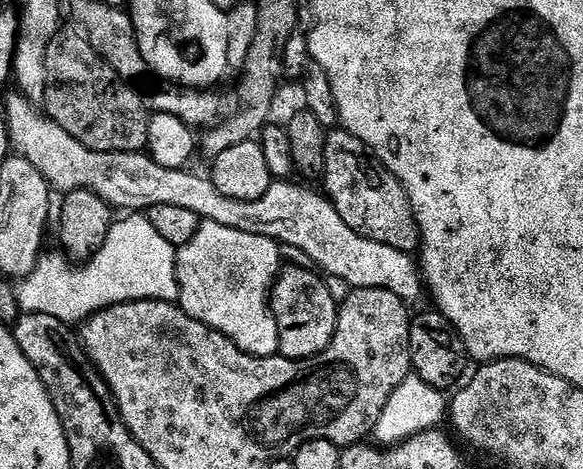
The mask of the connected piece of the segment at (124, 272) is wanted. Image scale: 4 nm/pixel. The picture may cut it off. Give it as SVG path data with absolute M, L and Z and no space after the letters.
M126 216L123 220L115 221L108 232L108 240L91 256L90 261L77 266L65 253L43 253L38 259L36 268L17 283L18 303L27 314L43 314L56 316L56 320L67 324L81 324L96 312L109 306L124 304L125 302L139 302L140 300L156 300L157 302L177 303L178 277L176 276L176 248L159 236L156 228L145 216Z

